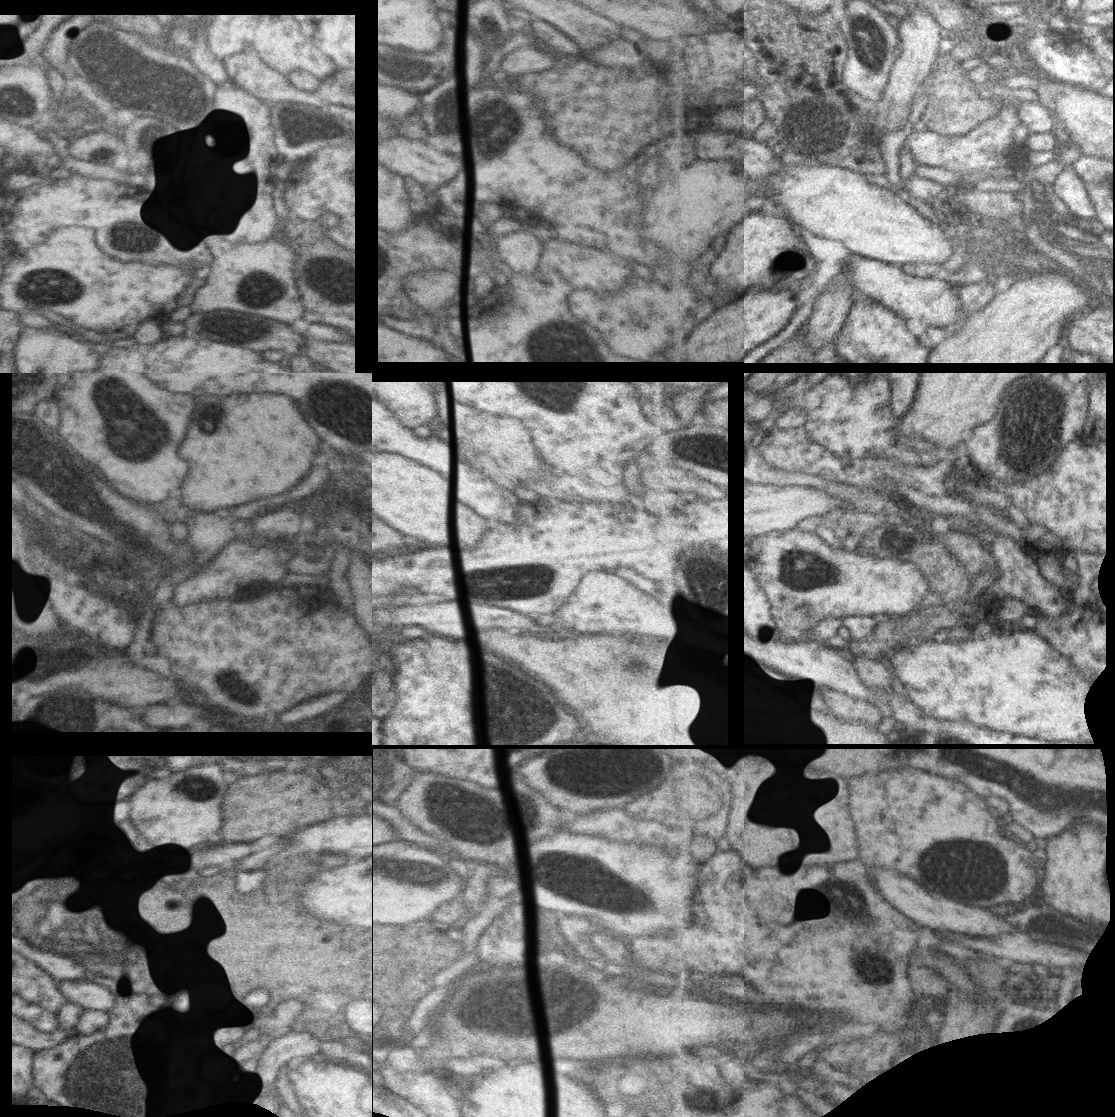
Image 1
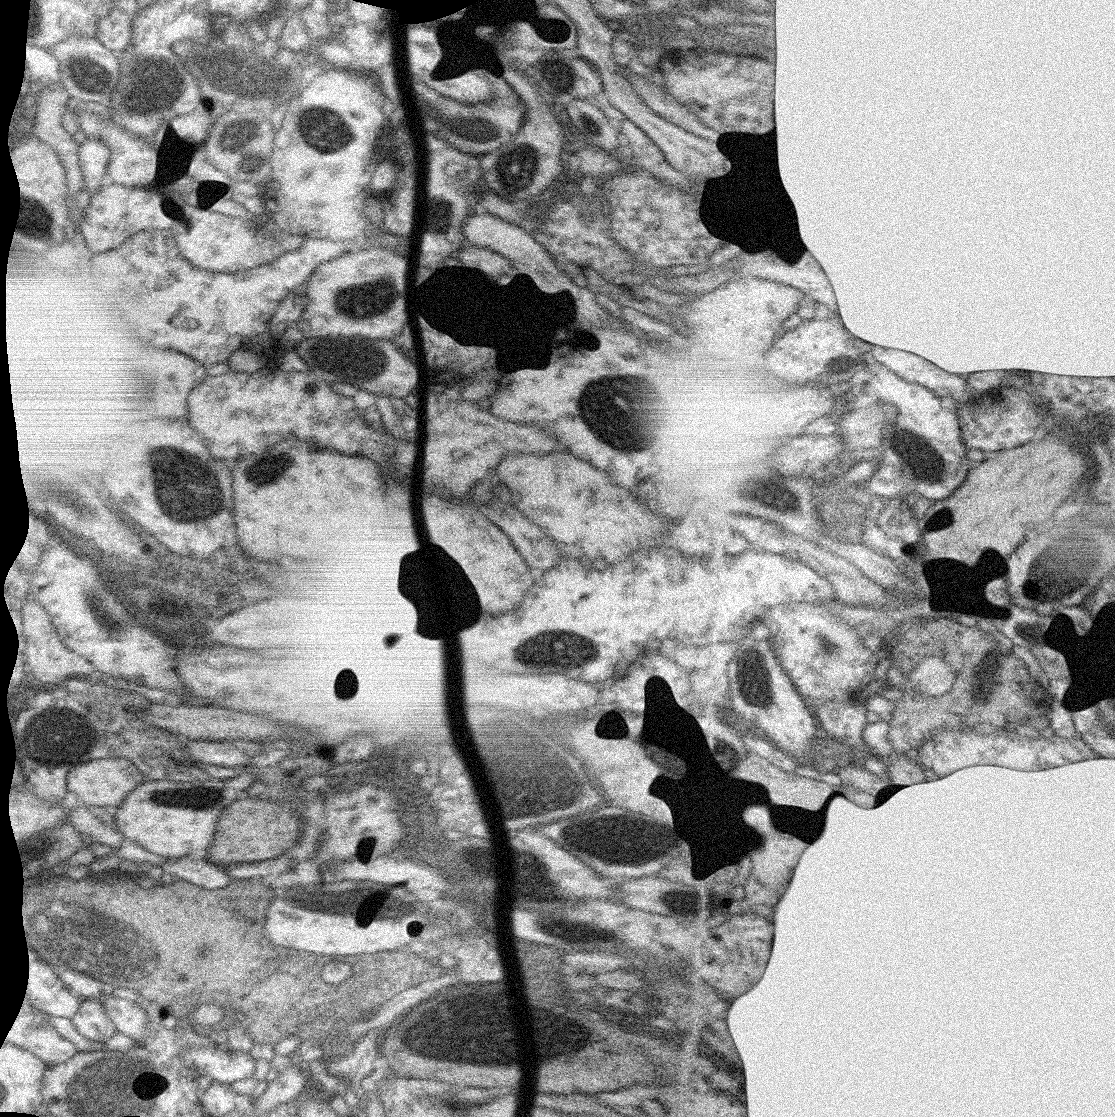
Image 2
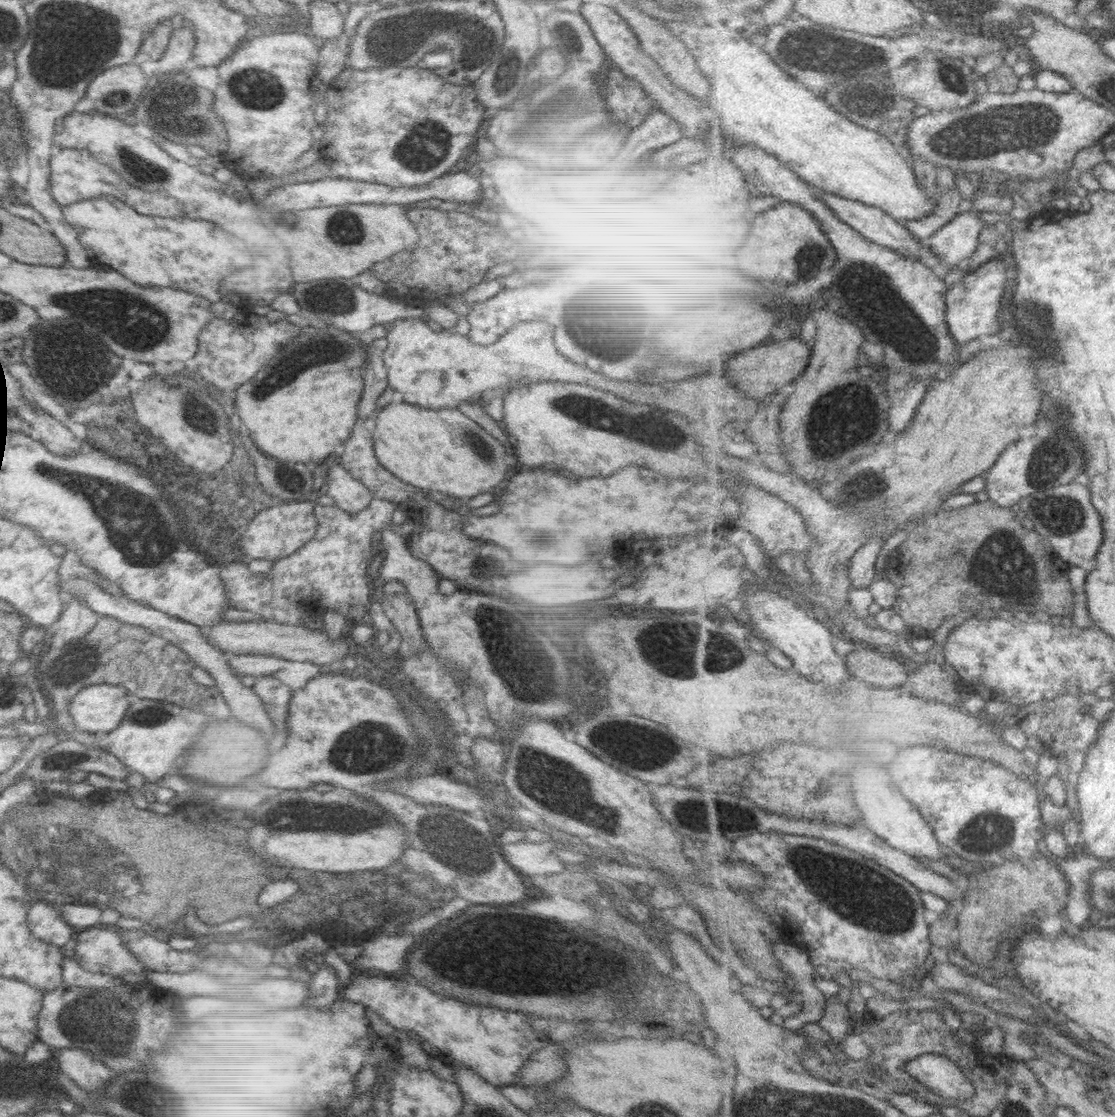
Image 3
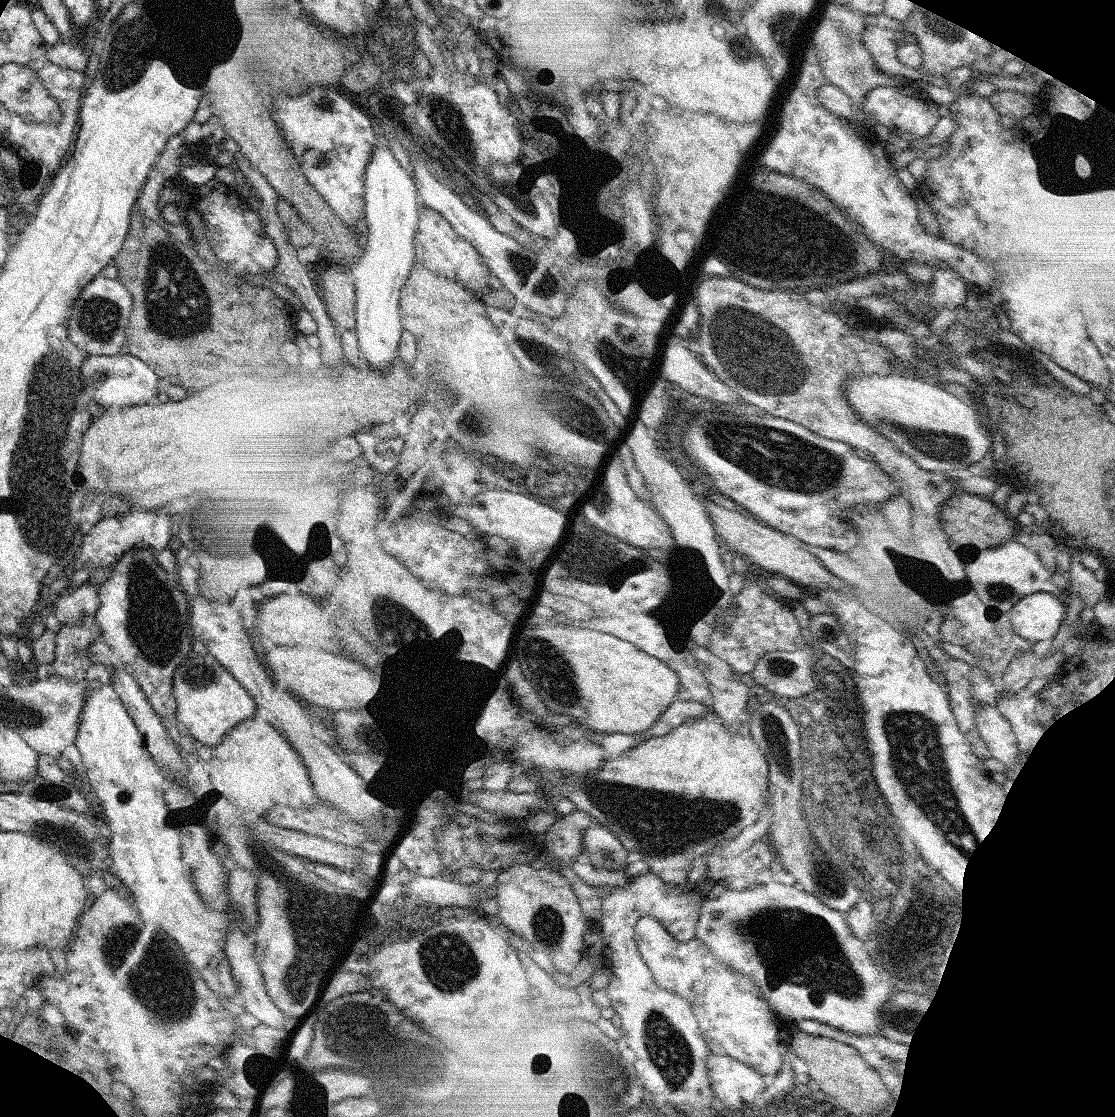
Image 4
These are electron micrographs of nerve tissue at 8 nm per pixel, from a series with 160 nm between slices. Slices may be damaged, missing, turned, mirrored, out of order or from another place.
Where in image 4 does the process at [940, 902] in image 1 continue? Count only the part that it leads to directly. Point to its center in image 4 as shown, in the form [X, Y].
[390, 212]

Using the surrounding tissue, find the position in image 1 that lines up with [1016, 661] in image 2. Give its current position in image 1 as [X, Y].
[977, 562]

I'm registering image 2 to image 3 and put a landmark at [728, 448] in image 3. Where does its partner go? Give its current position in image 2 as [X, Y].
[735, 538]

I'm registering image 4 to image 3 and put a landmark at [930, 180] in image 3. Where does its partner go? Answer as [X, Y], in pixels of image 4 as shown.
[57, 687]

